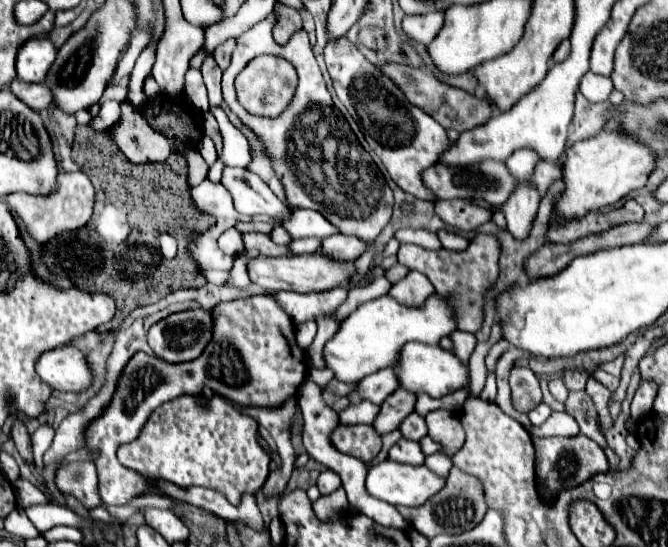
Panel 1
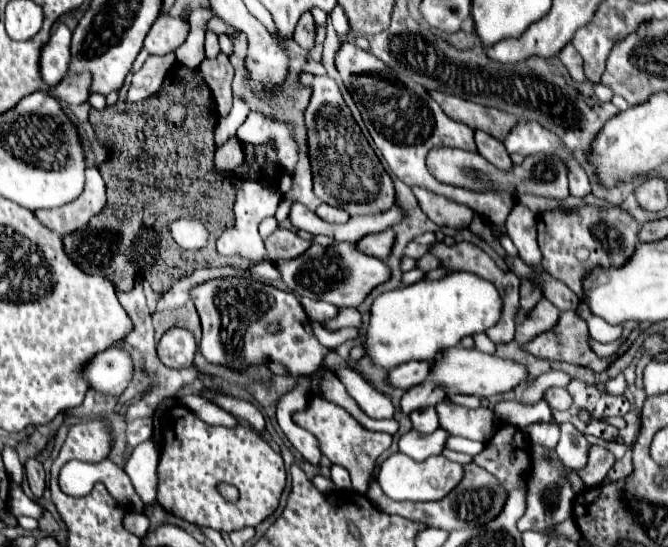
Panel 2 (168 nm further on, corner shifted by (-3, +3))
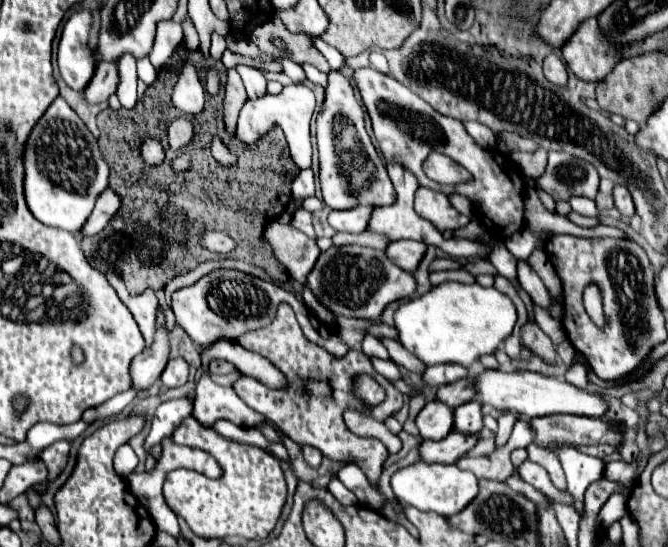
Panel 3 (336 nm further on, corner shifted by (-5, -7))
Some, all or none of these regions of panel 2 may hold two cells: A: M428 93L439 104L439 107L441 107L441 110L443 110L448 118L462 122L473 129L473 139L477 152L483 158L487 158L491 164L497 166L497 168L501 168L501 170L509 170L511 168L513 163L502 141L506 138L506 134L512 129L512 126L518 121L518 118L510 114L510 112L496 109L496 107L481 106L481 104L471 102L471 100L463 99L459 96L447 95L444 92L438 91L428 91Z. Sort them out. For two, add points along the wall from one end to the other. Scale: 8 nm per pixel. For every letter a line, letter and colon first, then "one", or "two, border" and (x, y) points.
A: two, border (474, 131), (481, 129), (501, 141)

